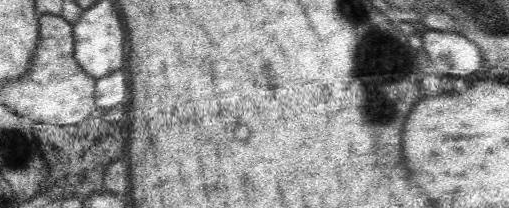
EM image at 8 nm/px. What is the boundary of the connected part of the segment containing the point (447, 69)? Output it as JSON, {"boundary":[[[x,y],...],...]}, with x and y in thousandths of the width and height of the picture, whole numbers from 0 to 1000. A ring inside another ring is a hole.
{"boundary":[[[839,149],[827,188],[839,245],[839,322],[866,361],[914,370],[949,317],[943,236],[910,168]]]}

